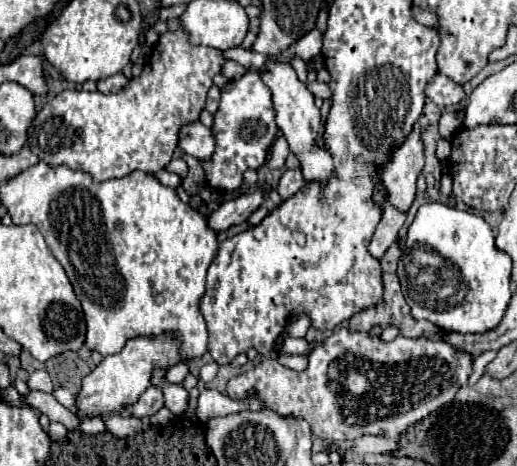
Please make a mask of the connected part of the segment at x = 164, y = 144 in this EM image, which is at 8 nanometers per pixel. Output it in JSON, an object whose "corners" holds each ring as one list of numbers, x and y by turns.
{"corners":[[185,30,165,32,139,78,131,78,125,90,117,94,85,92,85,90,63,90,53,100,49,100,43,110,31,122,27,132,27,148,39,156,41,162,49,166,69,166,73,170,89,172,95,184,109,178,123,178,133,170,157,172,169,164,179,142,179,128,187,122,199,120,199,112,205,108,207,90,213,84,213,76,221,72,225,58,221,50,207,46,193,46,187,40]]}

